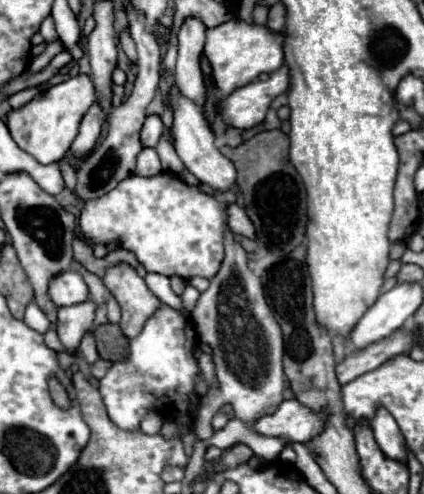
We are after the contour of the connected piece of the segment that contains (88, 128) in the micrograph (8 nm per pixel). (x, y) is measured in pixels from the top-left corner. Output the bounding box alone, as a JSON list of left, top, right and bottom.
[72,102,106,158]

